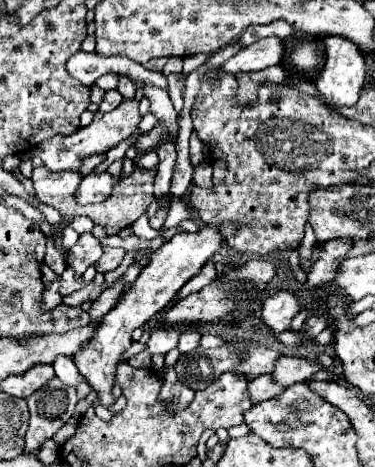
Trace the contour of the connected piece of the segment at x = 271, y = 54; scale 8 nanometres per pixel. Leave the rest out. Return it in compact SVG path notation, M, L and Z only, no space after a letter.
M267 37L261 39L245 49L241 49L237 55L227 59L221 65L223 73L237 75L237 73L251 73L251 71L261 71L271 65L279 65L283 57L283 43L277 37Z

